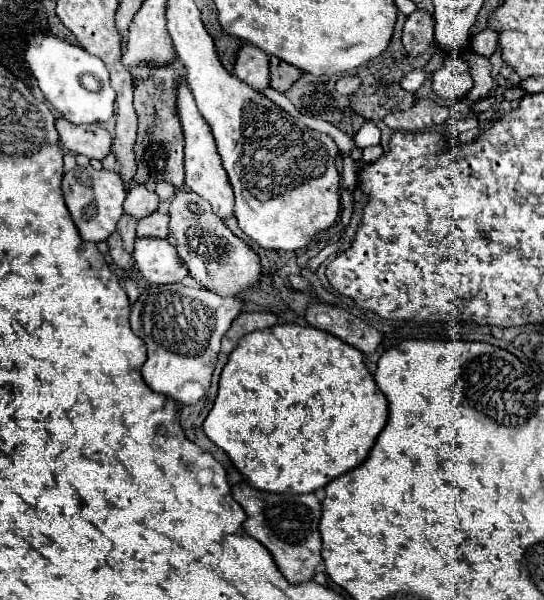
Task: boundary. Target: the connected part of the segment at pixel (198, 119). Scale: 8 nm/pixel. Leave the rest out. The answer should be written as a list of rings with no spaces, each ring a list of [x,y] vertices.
[[[186,82],[178,84],[178,112],[180,112],[184,140],[186,140],[186,146],[184,146],[184,166],[186,166],[184,184],[190,190],[194,190],[196,194],[200,194],[204,200],[208,200],[212,206],[212,212],[224,220],[224,218],[234,214],[234,192],[232,192],[232,186],[228,182],[228,174],[220,164],[220,156],[216,152],[214,136],[210,134],[206,120],[200,116]]]

